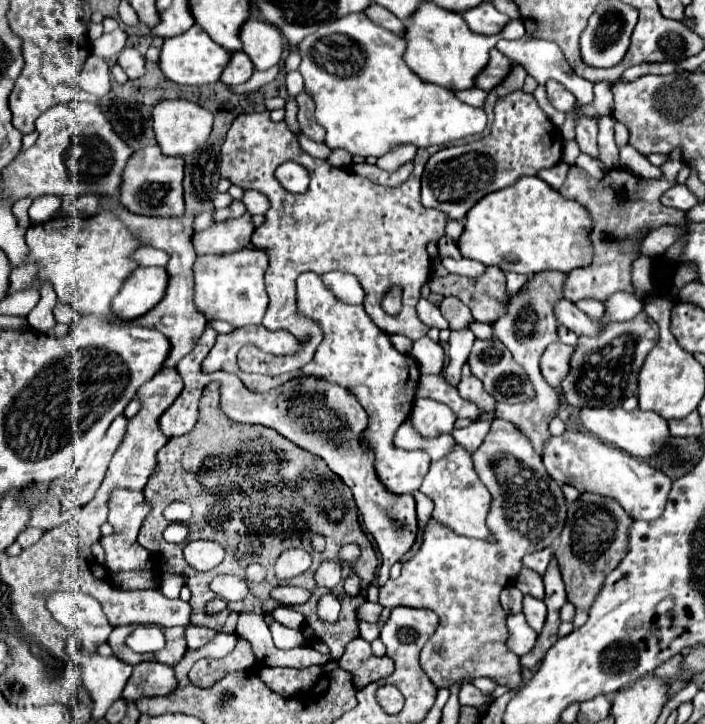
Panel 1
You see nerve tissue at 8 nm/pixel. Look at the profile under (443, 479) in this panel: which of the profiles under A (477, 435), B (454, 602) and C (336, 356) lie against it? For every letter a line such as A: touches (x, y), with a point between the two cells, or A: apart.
A: touches (464, 448)
B: touches (486, 488)
C: touches (425, 475)

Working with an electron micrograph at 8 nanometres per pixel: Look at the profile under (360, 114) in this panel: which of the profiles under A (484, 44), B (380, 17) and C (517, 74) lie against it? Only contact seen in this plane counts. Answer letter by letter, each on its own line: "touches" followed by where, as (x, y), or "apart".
A: touches (416, 73)
B: touches (380, 25)
C: touches (486, 120)

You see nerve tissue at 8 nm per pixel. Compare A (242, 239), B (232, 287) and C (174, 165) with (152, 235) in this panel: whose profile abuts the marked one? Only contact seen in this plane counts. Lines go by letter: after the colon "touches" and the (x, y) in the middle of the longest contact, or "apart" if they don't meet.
A: touches (192, 243)
B: touches (192, 291)
C: touches (145, 214)

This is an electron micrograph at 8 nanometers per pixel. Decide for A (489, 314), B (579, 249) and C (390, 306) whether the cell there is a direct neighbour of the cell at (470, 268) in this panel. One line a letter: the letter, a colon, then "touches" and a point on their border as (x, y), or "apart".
A: touches (469, 277)
B: touches (475, 260)
C: apart

